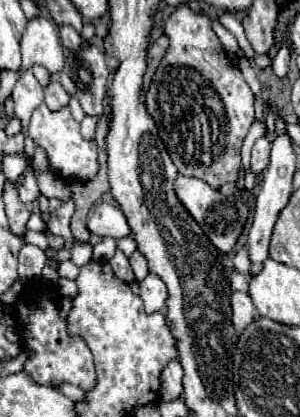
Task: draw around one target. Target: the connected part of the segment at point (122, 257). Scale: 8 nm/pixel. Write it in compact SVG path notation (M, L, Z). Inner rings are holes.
M116 250L114 258L110 260L110 266L112 266L112 270L114 270L114 274L116 274L118 278L122 278L122 280L128 282L128 284L134 282L134 272L132 272L132 268L130 268L128 256L126 256L122 250Z

